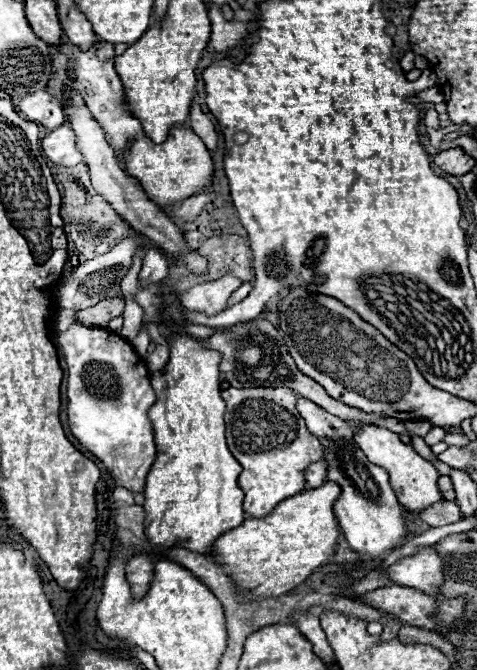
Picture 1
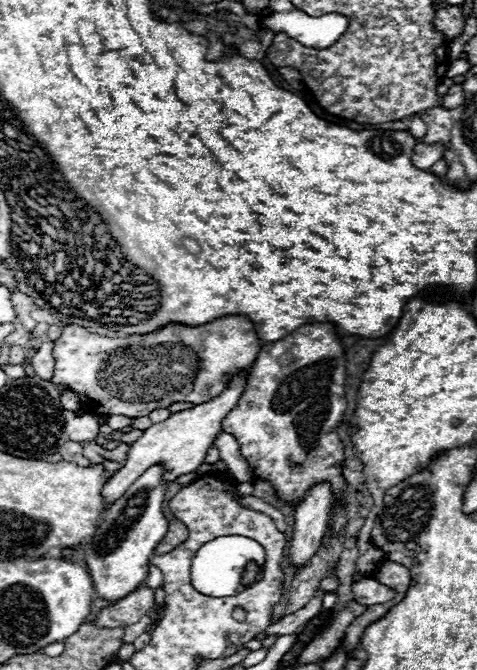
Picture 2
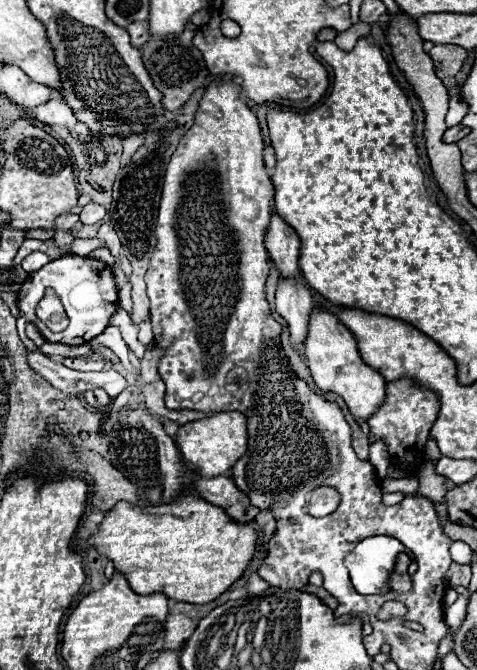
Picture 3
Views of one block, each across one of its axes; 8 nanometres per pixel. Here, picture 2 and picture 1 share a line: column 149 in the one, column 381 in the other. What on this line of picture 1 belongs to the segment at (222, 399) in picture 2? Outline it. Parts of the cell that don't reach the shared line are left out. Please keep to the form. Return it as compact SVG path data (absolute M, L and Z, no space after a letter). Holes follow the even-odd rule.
M368 426L364 430L356 430L354 442L364 450L364 454L366 454L366 458L370 462L376 462L376 466L384 468L390 474L390 484L392 484L400 504L408 512L420 514L428 506L444 500L440 490L438 490L438 478L440 478L438 470L428 460L418 456L412 446L404 444L398 438L398 434L394 434L394 432L386 430L386 428L380 428L380 426Z

